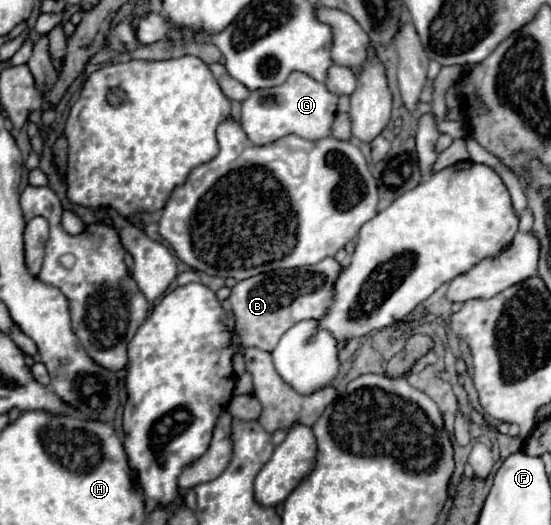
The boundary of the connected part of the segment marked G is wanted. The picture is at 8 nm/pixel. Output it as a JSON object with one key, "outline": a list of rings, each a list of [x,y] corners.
{"outline":[[[293,73],[289,79],[271,89],[257,89],[241,107],[241,127],[253,145],[269,145],[285,135],[299,135],[309,141],[325,139],[331,135],[339,97],[333,95],[323,83],[317,83],[305,73]]]}

